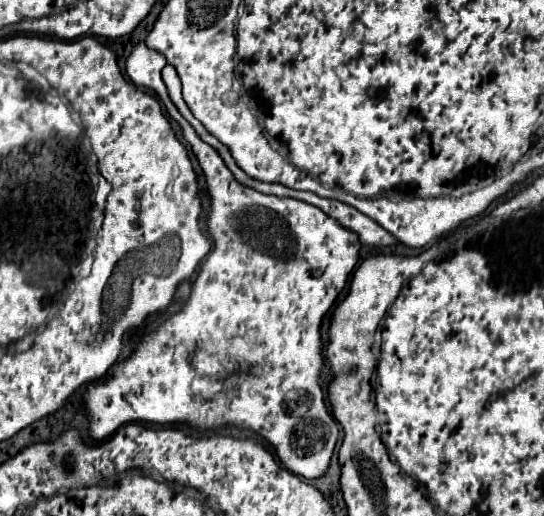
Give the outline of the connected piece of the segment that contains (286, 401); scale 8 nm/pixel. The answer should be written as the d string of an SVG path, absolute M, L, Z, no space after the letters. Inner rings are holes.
M138 43L126 61L126 73L138 89L150 89L158 95L168 115L182 127L184 139L190 143L206 175L206 189L210 197L206 227L214 241L214 249L200 267L198 277L192 283L192 293L182 309L170 319L156 325L152 331L138 333L132 339L134 347L130 357L114 365L112 373L106 379L86 387L82 405L90 423L88 435L96 441L102 441L110 437L120 425L126 425L130 421L146 421L156 425L188 423L192 429L198 431L234 425L238 429L250 429L264 437L274 447L278 459L290 473L306 477L308 481L320 479L328 473L330 459L338 441L338 425L326 409L322 391L324 355L320 327L324 315L338 299L348 281L348 275L358 263L362 243L354 231L342 227L336 219L328 217L318 207L290 197L264 195L238 183L228 167L224 167L220 155L216 155L216 151L208 147L208 143L204 143L196 135L196 131L192 131L190 123L170 101L160 75L164 65L164 55L148 49L144 43ZM238 365L246 365L250 369L242 377L236 377ZM196 375L201 375L204 381L222 379L222 391L216 393L212 401L194 397L190 383ZM227 383L232 383L238 391L238 401L230 401L230 393L226 391Z

